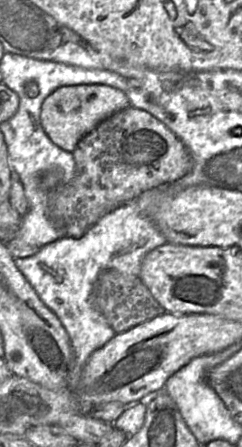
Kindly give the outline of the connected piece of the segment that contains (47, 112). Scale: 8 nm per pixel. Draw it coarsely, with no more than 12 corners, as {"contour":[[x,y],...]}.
{"contour":[[103,84],[61,86],[42,103],[51,141],[80,139],[130,106]]}

